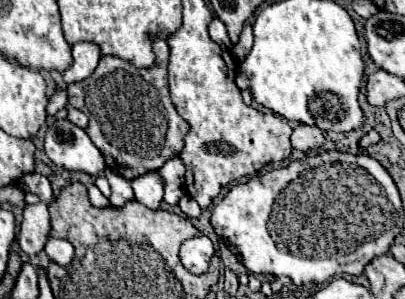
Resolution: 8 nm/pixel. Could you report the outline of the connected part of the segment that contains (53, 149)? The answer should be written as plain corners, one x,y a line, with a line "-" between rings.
58,119
48,129
44,149
50,161
68,171
82,171
96,177
106,169
102,153
86,131
72,125
68,119

